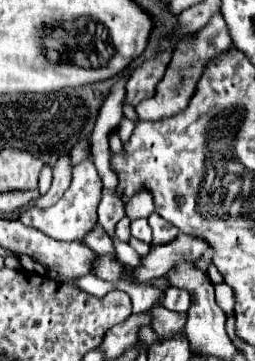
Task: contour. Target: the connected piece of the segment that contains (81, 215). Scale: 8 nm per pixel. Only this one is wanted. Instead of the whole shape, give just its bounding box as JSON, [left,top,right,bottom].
[19,159,101,241]

